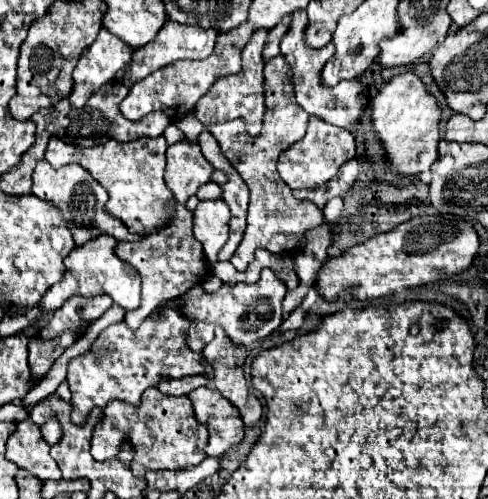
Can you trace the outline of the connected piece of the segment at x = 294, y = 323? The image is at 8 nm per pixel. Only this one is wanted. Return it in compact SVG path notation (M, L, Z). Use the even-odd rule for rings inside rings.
M294 309L294 311L282 321L282 325L276 329L276 333L286 333L286 331L290 331L290 329L300 329L302 323L304 323L304 317L306 317L306 313L304 313L302 309Z

